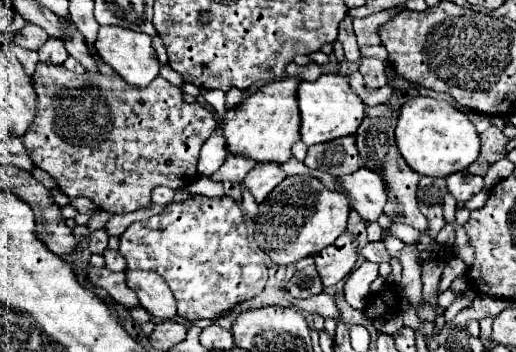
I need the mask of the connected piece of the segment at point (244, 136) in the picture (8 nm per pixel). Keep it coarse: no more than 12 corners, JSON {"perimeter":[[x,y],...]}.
{"perimeter":[[302,78],[226,112],[230,154],[284,164],[300,140]]}

